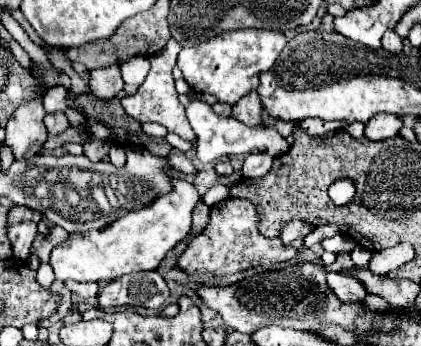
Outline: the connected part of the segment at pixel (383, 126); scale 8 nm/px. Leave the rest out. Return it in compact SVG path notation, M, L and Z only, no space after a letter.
M374 115L366 123L364 135L372 141L384 141L390 137L396 137L402 129L402 119L398 115Z

